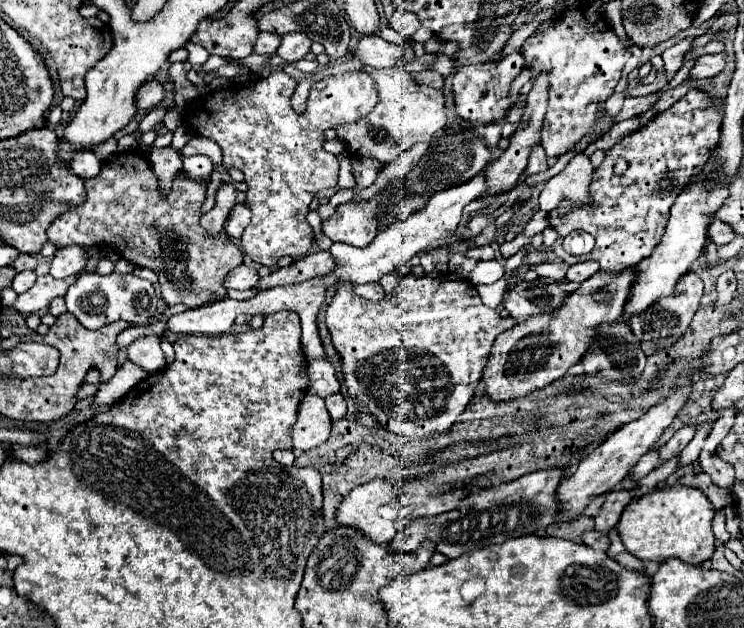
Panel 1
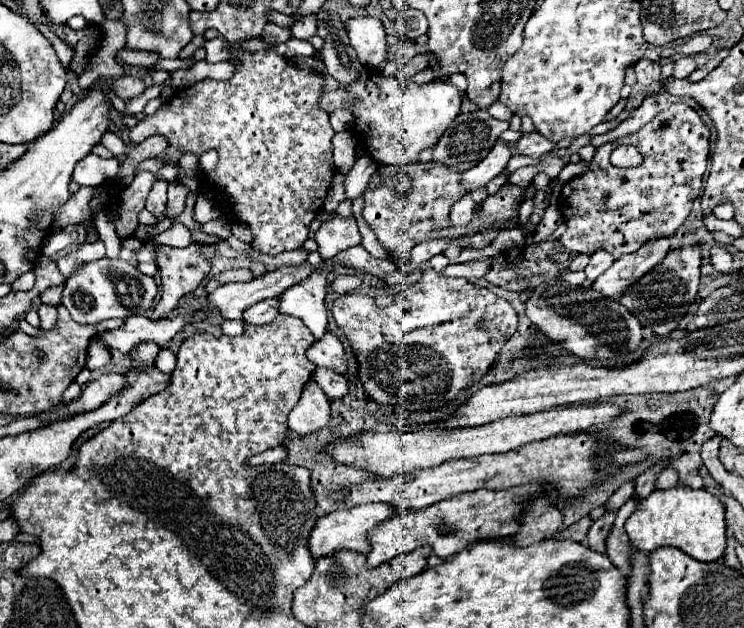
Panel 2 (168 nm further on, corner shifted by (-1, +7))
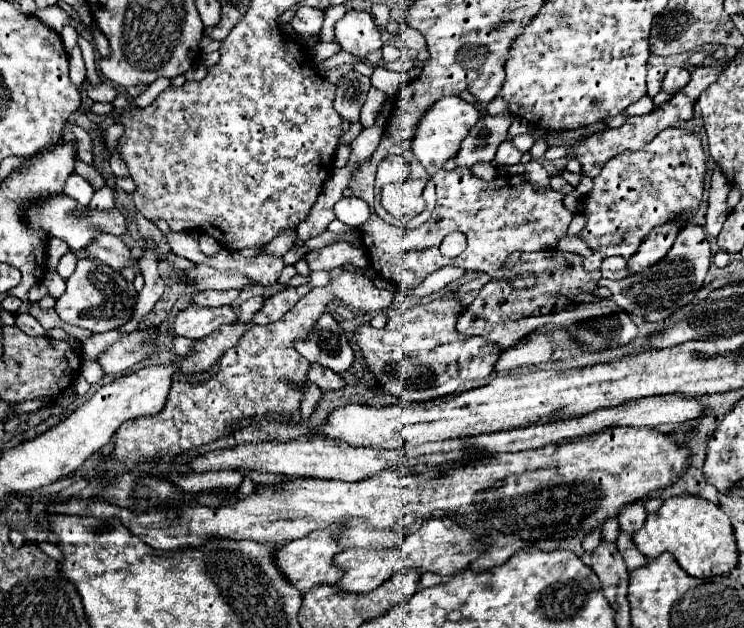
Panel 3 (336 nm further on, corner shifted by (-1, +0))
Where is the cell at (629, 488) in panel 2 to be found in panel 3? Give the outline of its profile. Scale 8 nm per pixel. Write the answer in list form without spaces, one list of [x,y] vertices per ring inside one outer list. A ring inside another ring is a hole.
[[[617,519],[605,521],[605,525],[601,527],[601,539],[609,541],[609,543],[615,543],[617,537],[619,537],[619,523],[617,523]]]

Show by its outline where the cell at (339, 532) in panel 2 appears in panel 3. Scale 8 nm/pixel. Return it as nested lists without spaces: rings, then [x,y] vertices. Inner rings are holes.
[[[325,529],[325,531],[309,533],[303,539],[295,539],[285,545],[279,545],[275,561],[277,561],[279,569],[285,573],[285,577],[289,577],[289,583],[295,585],[295,589],[299,589],[301,593],[305,593],[317,585],[333,585],[337,581],[337,577],[341,577],[343,571],[333,567],[333,557],[339,551],[341,551],[341,547],[337,545],[337,541],[333,541],[333,533],[329,529]]]

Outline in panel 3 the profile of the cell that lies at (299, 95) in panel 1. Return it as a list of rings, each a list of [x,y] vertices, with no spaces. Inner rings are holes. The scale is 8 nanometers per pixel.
[[[443,97],[437,101],[421,119],[415,139],[413,139],[413,153],[419,159],[419,163],[429,171],[435,173],[439,171],[445,161],[453,159],[457,149],[461,149],[461,141],[465,139],[465,133],[479,121],[479,109],[471,103],[465,103],[461,97]]]

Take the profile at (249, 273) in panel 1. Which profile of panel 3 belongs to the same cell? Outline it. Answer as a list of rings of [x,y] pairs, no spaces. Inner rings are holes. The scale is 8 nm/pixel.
[[[229,289],[229,291],[201,291],[193,297],[193,301],[201,307],[223,307],[229,305],[231,301],[235,301],[239,297],[241,291],[237,289]]]

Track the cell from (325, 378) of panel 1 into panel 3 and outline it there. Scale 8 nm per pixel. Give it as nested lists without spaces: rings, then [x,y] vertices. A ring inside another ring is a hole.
[[[323,313],[317,325],[311,329],[311,337],[293,343],[309,363],[319,363],[335,373],[343,373],[353,363],[353,349],[331,313]]]

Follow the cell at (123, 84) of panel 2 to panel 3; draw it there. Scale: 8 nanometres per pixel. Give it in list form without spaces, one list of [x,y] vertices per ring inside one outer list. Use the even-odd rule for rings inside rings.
[[[99,83],[99,85],[87,85],[85,87],[87,95],[91,101],[103,101],[103,103],[111,103],[115,97],[117,97],[117,89],[113,85],[105,85],[105,83]]]

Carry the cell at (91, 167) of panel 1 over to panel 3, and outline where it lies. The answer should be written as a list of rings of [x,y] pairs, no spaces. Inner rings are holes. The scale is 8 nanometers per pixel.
[[[73,173],[73,175],[67,179],[63,193],[69,195],[69,197],[73,197],[75,201],[79,201],[81,205],[89,205],[91,197],[93,197],[93,187],[91,187],[83,177],[79,177],[77,173]]]

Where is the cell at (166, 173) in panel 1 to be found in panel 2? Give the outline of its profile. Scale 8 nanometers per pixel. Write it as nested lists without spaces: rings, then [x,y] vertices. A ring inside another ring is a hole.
[[[155,180],[153,188],[149,192],[145,208],[149,212],[153,212],[155,216],[161,216],[163,210],[165,210],[165,204],[167,204],[167,186],[169,186],[167,180]]]

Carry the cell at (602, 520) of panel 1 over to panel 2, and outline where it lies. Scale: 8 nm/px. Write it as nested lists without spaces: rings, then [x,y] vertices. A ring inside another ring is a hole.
[[[607,510],[601,518],[597,518],[593,524],[591,524],[591,528],[589,528],[589,534],[587,534],[587,544],[589,544],[589,548],[591,550],[595,550],[595,552],[605,552],[605,538],[607,538],[607,532],[609,532],[609,528],[613,526],[613,522],[615,522],[615,516],[617,516],[617,512],[613,512],[613,510]]]

